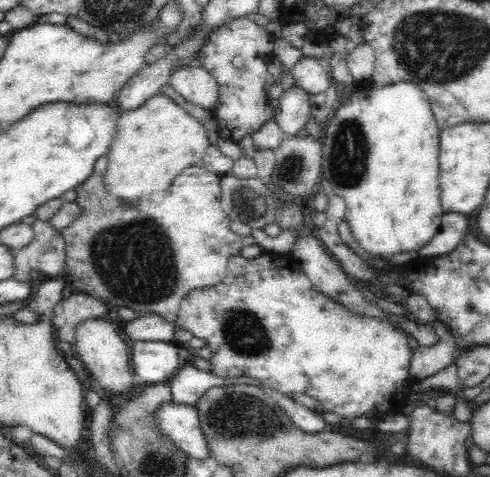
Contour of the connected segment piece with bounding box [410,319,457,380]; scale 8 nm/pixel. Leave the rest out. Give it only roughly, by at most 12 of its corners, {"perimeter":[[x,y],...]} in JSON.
{"perimeter":[[437,319],[430,327],[438,344],[418,345],[410,377],[435,376],[454,366],[457,346],[451,330]]}

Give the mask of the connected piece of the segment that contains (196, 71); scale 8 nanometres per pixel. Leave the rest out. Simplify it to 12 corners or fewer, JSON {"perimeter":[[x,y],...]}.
{"perimeter":[[204,66],[179,68],[169,80],[186,101],[214,111],[219,84]]}

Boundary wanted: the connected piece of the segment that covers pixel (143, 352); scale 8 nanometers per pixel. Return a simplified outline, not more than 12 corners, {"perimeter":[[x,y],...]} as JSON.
{"perimeter":[[136,341],[141,384],[167,383],[181,368],[179,345]]}

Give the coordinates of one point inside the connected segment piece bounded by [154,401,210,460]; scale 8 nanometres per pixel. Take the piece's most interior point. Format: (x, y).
(180, 422)

